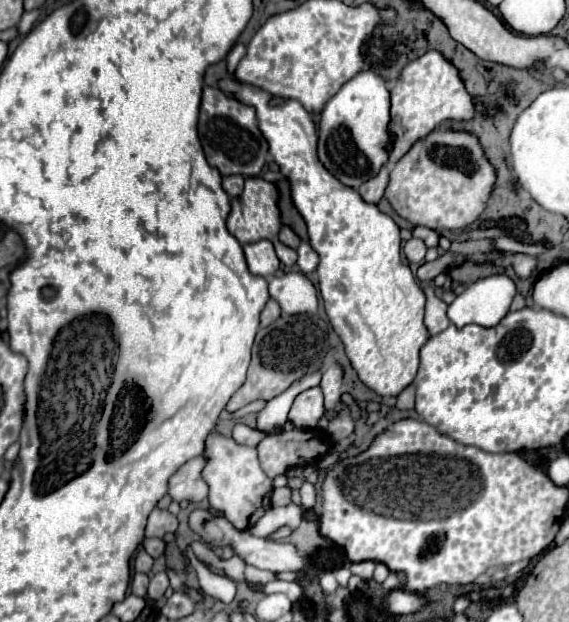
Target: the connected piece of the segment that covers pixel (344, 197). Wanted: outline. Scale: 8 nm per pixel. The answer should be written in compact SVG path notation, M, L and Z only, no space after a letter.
M224 78L218 82L220 90L234 96L238 102L256 108L258 128L268 142L268 152L280 166L280 172L290 182L290 196L306 222L308 240L314 252L318 252L318 290L324 300L324 308L334 332L342 338L346 354L358 372L358 378L380 396L398 396L416 376L418 352L428 340L428 330L424 326L424 304L426 296L418 286L410 266L400 262L400 226L386 214L382 214L374 204L364 204L360 194L336 180L316 156L316 126L312 116L304 110L298 100L286 100L280 106L270 106L270 96L258 88L248 88L238 82Z

